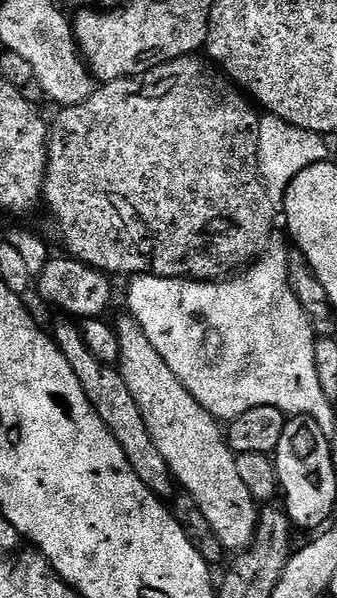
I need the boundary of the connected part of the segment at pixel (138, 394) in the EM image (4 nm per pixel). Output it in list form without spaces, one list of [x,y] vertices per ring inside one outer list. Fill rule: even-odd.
[[[124,318],[115,324],[118,342],[116,363],[131,398],[135,402],[141,422],[155,444],[155,450],[163,456],[174,481],[181,484],[180,491],[192,496],[203,510],[207,526],[219,538],[222,549],[240,553],[253,542],[257,532],[258,501],[238,478],[237,456],[229,448],[229,441],[222,425],[210,412],[171,374],[171,366],[159,358],[159,350],[151,346],[147,334],[132,318]]]

